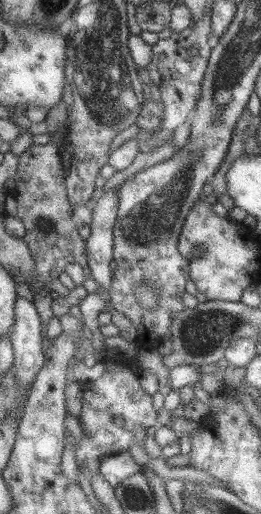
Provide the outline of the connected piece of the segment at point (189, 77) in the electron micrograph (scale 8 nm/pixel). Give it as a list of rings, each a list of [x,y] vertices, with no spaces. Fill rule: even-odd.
[[[208,16],[197,19],[194,23],[184,32],[172,32],[169,37],[159,39],[151,46],[150,61],[145,69],[160,92],[163,118],[160,130],[150,138],[148,151],[153,151],[172,136],[175,128],[188,117],[190,109],[194,107],[194,101],[201,96],[201,81],[211,50],[206,43],[208,33],[211,32],[211,23]]]

